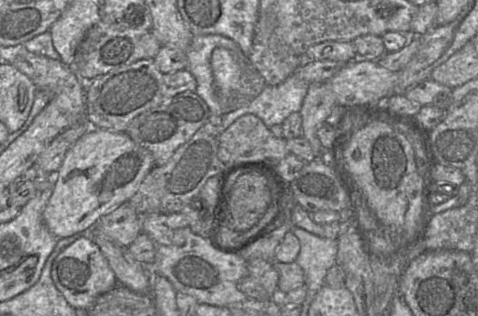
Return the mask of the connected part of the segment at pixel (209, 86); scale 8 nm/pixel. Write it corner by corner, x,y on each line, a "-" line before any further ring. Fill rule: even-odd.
206,34
193,36
186,51
188,65
184,69
189,70
195,77
197,82
195,92
208,105
210,115
222,116
246,105
254,98
237,96
237,98
219,100
211,68
211,55
217,47
228,49
241,67
251,64
249,57
244,55
234,40
220,34

